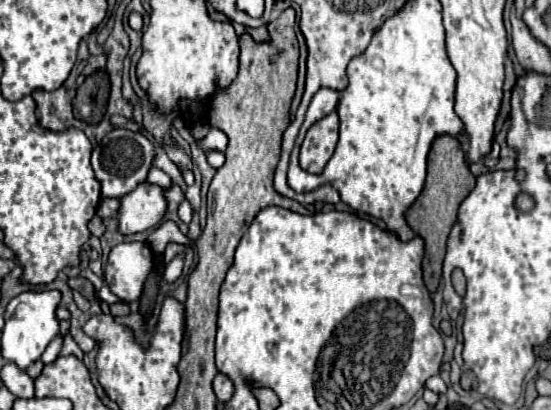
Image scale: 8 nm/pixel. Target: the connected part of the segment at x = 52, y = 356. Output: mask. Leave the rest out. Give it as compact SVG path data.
M57 335L57 337L47 345L45 353L41 355L43 363L51 363L51 361L55 361L55 359L59 357L59 353L61 353L61 347L63 347L63 337L61 337L61 335Z

